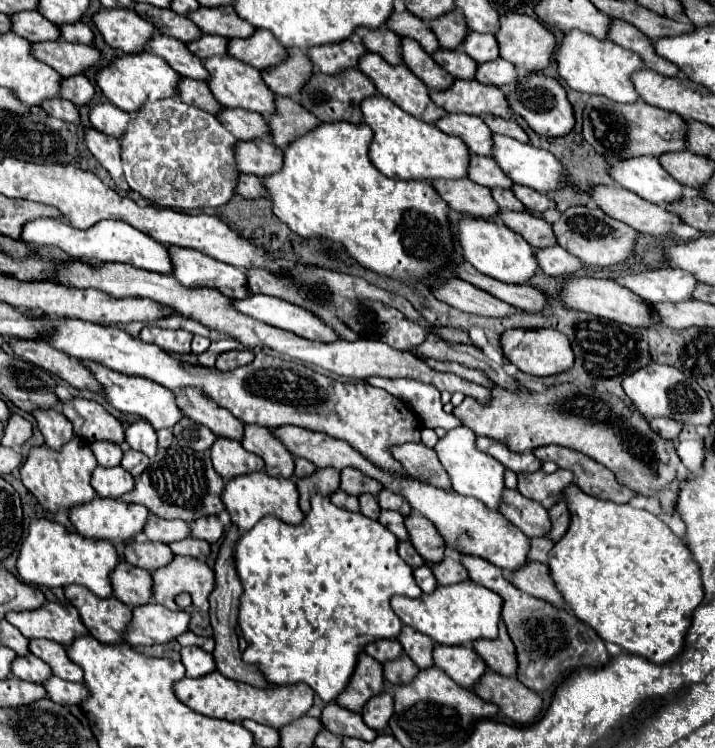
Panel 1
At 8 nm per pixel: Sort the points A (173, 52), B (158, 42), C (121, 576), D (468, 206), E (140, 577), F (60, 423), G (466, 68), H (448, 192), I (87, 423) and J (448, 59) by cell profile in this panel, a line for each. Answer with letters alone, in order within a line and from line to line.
A B
C E
D H
F
G J
I

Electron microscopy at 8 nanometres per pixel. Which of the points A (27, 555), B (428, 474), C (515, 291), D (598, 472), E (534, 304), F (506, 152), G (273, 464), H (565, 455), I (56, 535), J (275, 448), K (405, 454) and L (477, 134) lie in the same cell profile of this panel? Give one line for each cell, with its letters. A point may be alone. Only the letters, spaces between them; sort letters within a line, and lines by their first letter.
A I
B K
C E
D H
F
G J
L

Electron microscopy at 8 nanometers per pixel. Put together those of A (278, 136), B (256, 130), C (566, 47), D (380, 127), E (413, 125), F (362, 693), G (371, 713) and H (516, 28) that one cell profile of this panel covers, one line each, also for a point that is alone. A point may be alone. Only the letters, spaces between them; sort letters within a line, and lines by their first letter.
A
B
C
D E
F
G
H

